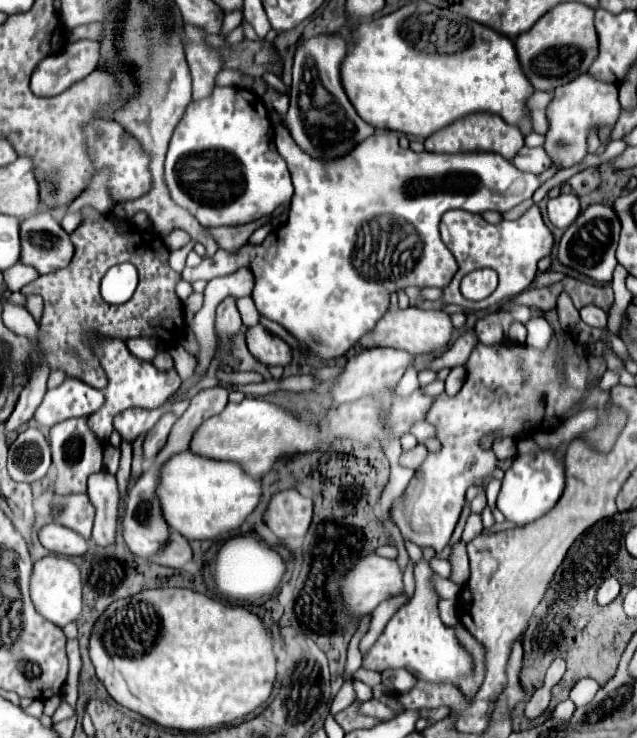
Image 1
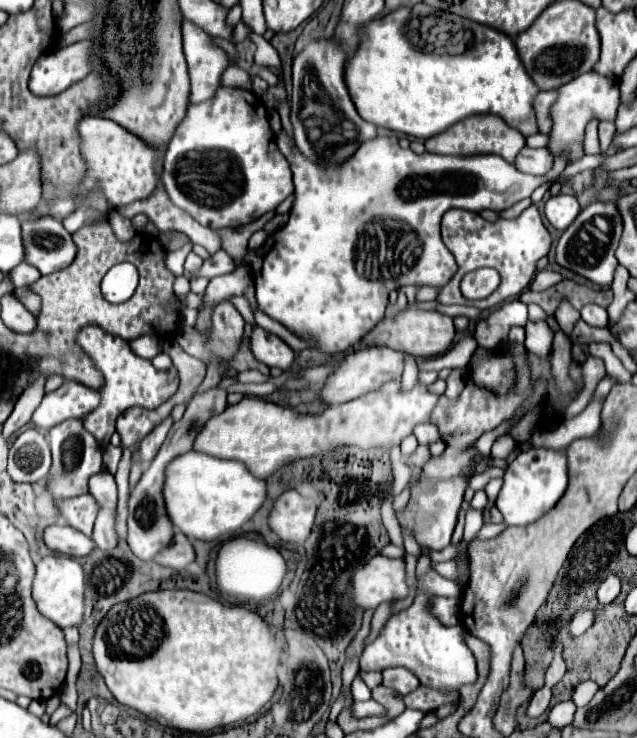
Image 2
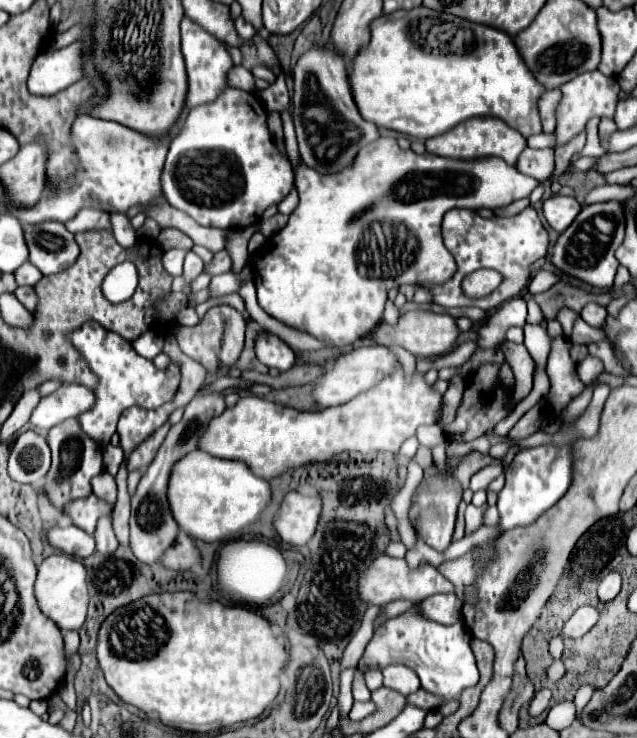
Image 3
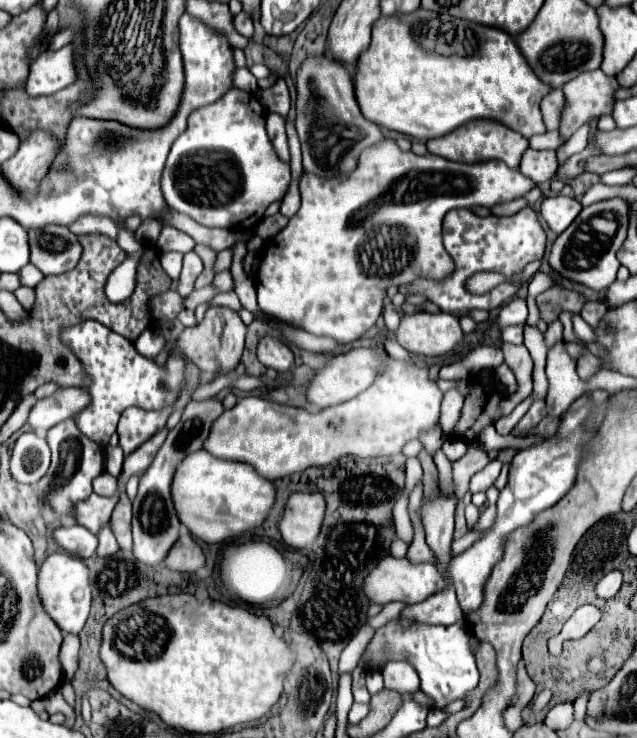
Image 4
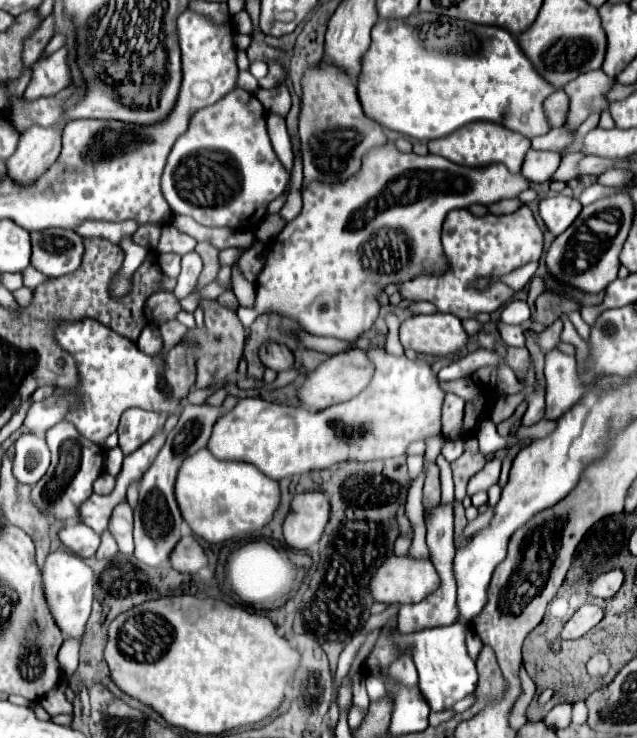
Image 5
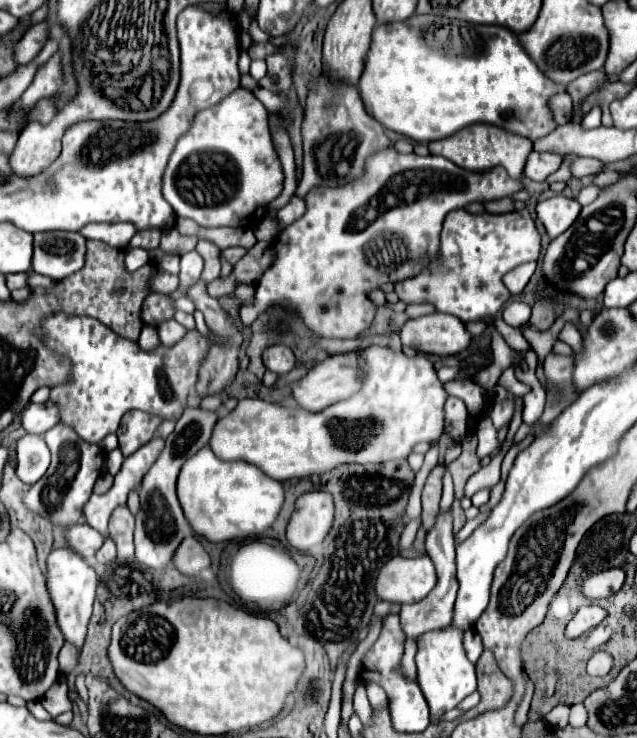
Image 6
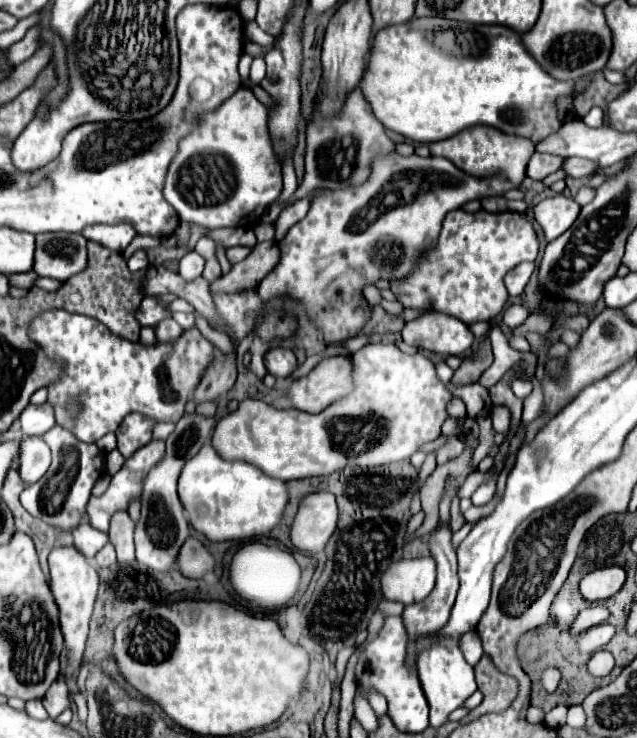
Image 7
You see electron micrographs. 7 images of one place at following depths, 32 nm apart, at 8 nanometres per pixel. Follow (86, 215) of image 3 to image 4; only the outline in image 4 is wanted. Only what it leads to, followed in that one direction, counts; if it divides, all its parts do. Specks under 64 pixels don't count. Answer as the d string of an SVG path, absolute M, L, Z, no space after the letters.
M82 216L80 220L76 220L76 224L70 224L68 228L74 234L106 234L110 238L116 238L118 232L118 226L106 216Z

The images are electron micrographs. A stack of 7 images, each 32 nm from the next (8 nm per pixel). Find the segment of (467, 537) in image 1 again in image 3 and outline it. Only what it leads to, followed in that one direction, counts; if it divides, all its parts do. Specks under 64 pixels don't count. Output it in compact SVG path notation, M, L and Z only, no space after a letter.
M472 504L467 506L465 512L466 535L475 532L481 527L483 513L481 508L472 506Z

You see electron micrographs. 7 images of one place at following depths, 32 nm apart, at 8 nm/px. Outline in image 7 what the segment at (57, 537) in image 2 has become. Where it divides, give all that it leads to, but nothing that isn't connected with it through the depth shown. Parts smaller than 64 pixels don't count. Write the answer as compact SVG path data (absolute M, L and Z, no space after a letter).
M88 522L78 524L72 528L72 546L76 546L78 552L82 552L86 558L94 558L96 552L108 542L108 534L92 528Z

